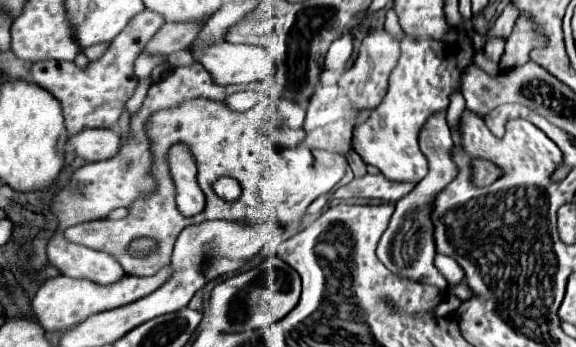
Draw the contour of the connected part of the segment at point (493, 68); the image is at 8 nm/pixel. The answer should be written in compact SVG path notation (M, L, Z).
M484 50L477 51L474 56L474 62L482 70L491 76L495 76L499 73L499 64L487 59L484 55Z

